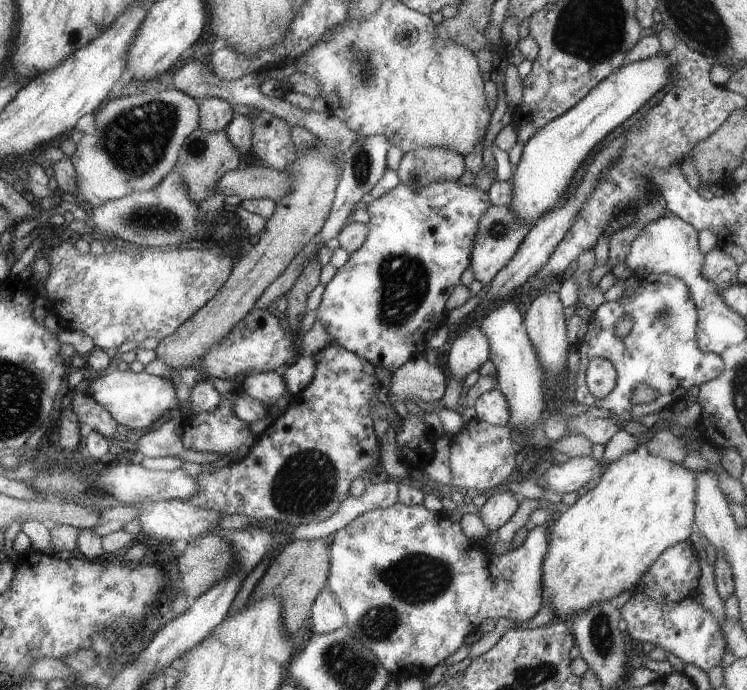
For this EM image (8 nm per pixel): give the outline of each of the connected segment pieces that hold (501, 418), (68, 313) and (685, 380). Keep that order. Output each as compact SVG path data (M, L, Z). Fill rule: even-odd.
M497 388L482 394L476 400L474 408L476 408L476 418L490 425L504 426L511 422L511 406L507 397Z
M65 242L52 248L45 257L51 262L50 276L46 279L47 296L52 302L52 312L63 326L71 331L84 332L96 347L113 353L124 342L141 342L150 337L161 341L178 331L192 315L215 298L214 294L230 278L234 258L228 251L233 249L222 250L220 246L210 250L139 246L134 252L122 252L116 247L112 253L93 255L91 251L80 254L74 244Z
M655 274L647 275L645 279L640 279L640 286L634 290L632 296L625 296L614 302L605 301L604 304L598 306L594 310L594 315L588 321L588 332L582 336L582 340L576 344L578 354L580 355L580 368L576 379L575 399L577 403L586 406L603 408L610 410L613 415L619 416L622 421L637 421L642 416L649 414L660 414L664 408L676 405L678 400L685 398L686 392L692 386L706 385L709 381L718 378L724 371L724 360L718 354L712 352L704 352L699 346L698 338L699 328L699 306L695 304L694 299L690 296L690 290L687 288L686 282L672 274ZM626 314L630 314L634 318L634 326L632 332L626 338L618 338L614 334L616 328L613 323L622 318ZM592 358L604 358L612 362L617 374L616 386L606 398L596 398L588 389L586 384L586 370ZM646 384L652 390L658 392L658 396L652 402L644 402L644 404L632 404L632 392L640 386Z

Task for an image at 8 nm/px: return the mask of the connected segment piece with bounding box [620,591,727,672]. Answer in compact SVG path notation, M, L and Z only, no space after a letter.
M633 592L632 597L620 610L622 619L627 624L628 632L638 642L650 642L656 647L678 656L685 664L694 665L708 672L710 668L720 665L727 644L721 628L714 616L698 606L694 597L680 600L680 604L667 604L660 607L644 592Z

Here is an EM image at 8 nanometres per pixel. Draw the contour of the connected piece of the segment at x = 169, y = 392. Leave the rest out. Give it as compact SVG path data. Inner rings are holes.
M116 369L85 385L90 396L101 404L118 424L124 424L132 431L132 437L140 433L140 430L147 430L148 426L168 410L176 411L176 386L171 380L149 375L145 371L135 373Z

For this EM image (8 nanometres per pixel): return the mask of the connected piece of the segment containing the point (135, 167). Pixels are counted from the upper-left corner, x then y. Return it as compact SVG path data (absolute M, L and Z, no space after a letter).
M164 85L157 90L141 90L139 94L133 94L129 96L121 96L117 99L112 99L106 102L98 108L95 113L96 128L93 133L88 133L76 137L77 149L71 156L71 162L76 170L76 180L78 185L77 201L84 201L91 204L93 207L111 202L111 200L122 199L123 196L130 195L134 191L152 191L162 183L162 180L170 174L170 172L178 163L179 151L182 150L184 142L191 136L191 134L199 128L199 105L196 104L194 97L191 97L188 93L180 92L176 88Z

